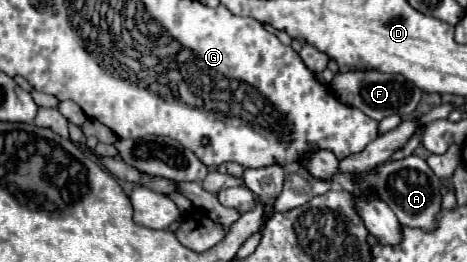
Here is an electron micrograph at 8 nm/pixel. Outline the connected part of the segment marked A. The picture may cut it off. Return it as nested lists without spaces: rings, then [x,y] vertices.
[[[413,154],[397,162],[385,162],[379,166],[379,172],[375,176],[367,178],[365,184],[373,184],[377,188],[379,196],[391,206],[401,224],[423,230],[435,228],[435,218],[441,210],[441,180],[433,174],[423,158]]]

